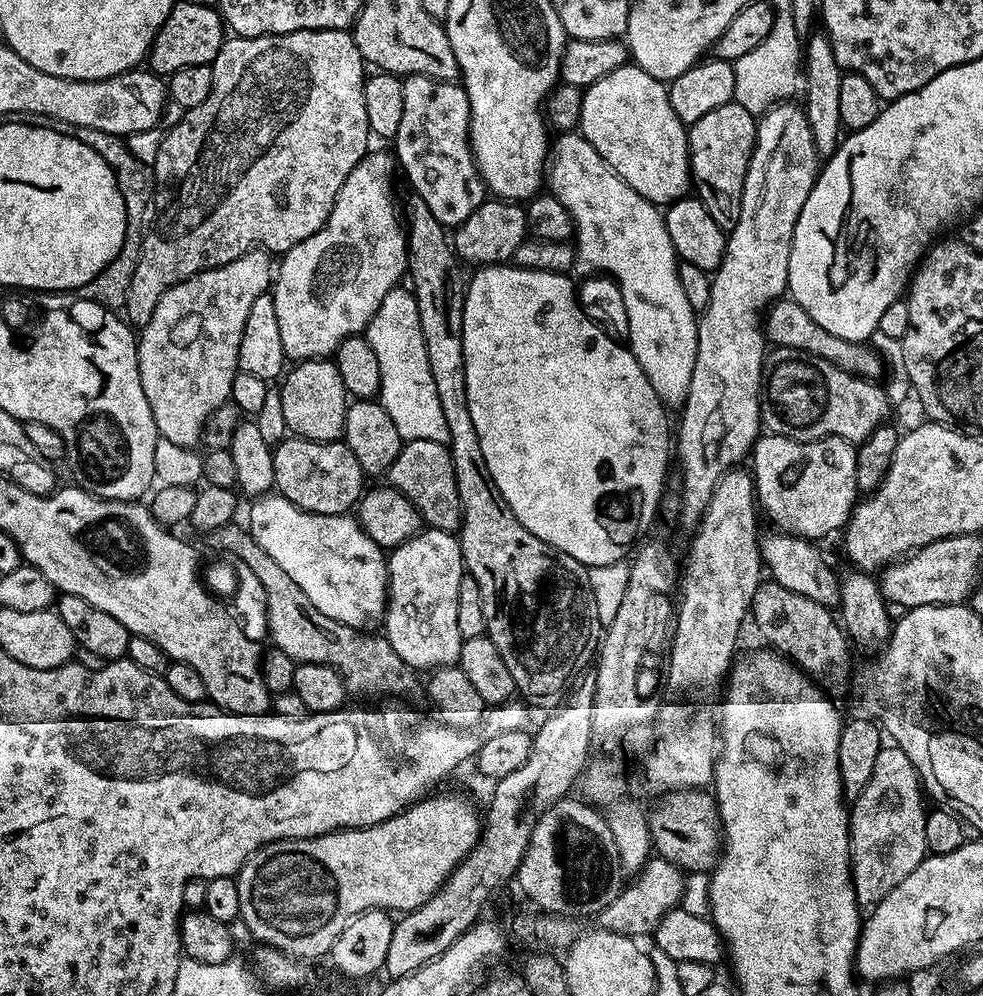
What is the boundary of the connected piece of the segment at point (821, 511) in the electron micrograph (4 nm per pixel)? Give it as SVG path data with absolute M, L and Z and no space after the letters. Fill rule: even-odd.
M764 434L752 445L750 471L756 490L757 505L768 515L772 524L777 524L781 533L820 542L831 532L839 533L852 518L852 509L858 503L856 487L856 448L849 440L827 436L814 442L798 442L785 436Z

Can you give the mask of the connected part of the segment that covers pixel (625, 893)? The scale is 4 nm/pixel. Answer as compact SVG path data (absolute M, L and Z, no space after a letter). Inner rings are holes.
M650 858L644 864L644 869L635 873L621 887L614 902L606 905L601 912L595 913L594 920L597 920L595 923L601 929L613 931L614 934L633 938L651 937L655 933L658 922L662 922L668 911L681 903L685 877L685 873L681 872L678 866L659 858Z

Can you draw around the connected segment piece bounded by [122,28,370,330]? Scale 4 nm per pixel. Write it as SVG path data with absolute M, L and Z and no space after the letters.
M321 28L318 32L302 30L287 32L281 36L246 38L233 35L225 39L211 65L212 85L210 94L206 94L206 102L187 109L183 118L165 131L164 141L158 150L158 158L154 165L156 193L150 205L150 219L147 221L146 231L140 243L138 266L134 270L134 279L130 281L130 294L126 294L126 302L122 309L127 323L136 330L144 328L146 322L150 322L150 314L154 314L154 306L158 306L162 294L166 294L166 290L170 290L178 282L189 280L198 272L217 268L226 262L234 262L234 258L253 251L257 246L272 254L283 254L298 246L298 242L310 238L310 234L322 230L326 218L330 218L330 210L334 210L338 190L342 190L346 178L350 178L350 170L354 170L354 166L358 166L360 159L370 151L364 93L366 63L359 53L358 46L355 45L351 31Z

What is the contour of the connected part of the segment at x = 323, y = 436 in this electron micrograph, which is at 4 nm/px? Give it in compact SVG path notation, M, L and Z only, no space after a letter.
M328 358L301 360L287 369L283 380L284 385L279 385L278 391L289 433L301 440L339 441L344 434L350 397L346 386L342 386L342 374L338 374L335 363Z

